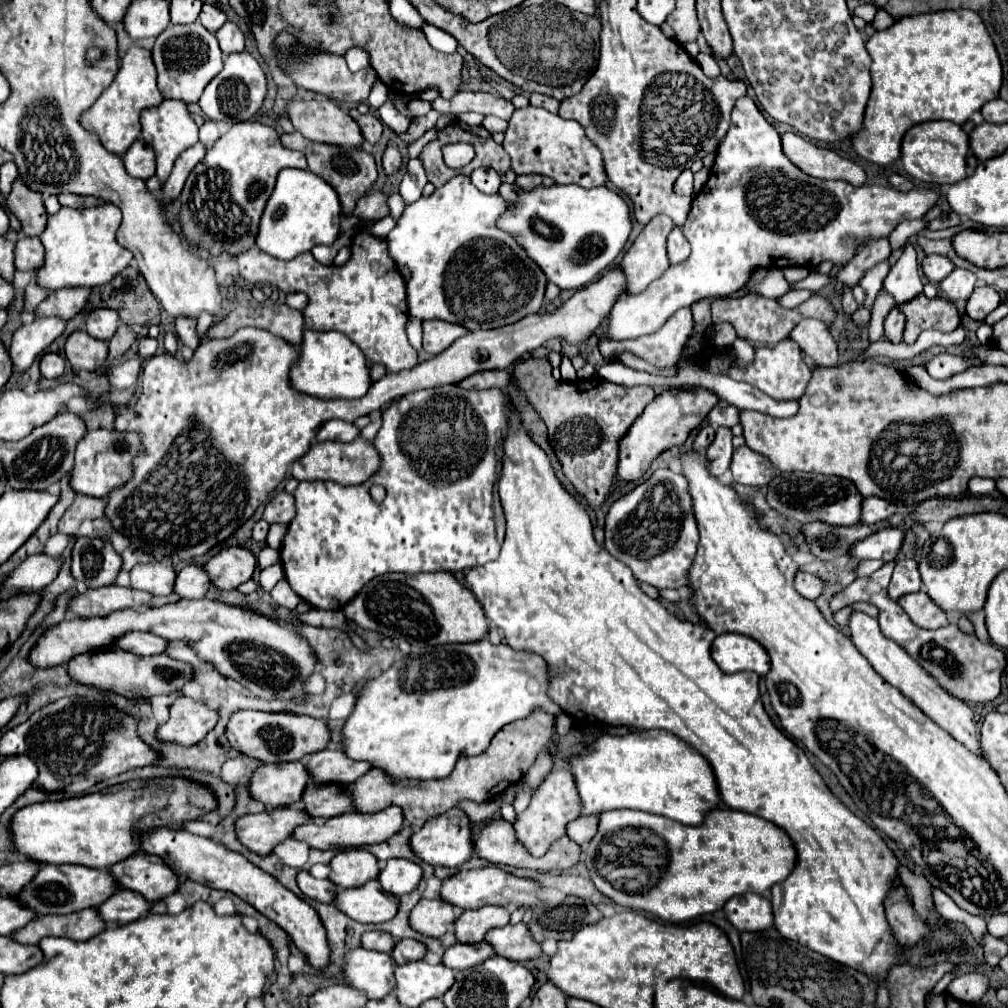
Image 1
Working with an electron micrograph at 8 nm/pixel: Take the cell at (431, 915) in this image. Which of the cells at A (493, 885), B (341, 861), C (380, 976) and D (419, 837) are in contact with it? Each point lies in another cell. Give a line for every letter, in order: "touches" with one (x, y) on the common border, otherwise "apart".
A: touches (448, 903)
B: apart
C: apart
D: apart

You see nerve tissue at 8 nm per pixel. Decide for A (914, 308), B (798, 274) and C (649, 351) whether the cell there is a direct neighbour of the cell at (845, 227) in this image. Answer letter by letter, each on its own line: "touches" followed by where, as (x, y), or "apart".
A: apart
B: touches (795, 265)
C: touches (652, 332)

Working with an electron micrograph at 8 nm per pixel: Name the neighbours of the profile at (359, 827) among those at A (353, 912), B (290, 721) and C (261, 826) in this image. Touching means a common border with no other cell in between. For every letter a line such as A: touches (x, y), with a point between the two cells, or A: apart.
A: apart
B: apart
C: touches (298, 825)

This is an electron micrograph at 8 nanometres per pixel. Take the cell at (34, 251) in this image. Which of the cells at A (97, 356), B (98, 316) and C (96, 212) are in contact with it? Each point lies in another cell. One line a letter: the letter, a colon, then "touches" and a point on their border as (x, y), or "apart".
A: apart
B: apart
C: touches (44, 254)

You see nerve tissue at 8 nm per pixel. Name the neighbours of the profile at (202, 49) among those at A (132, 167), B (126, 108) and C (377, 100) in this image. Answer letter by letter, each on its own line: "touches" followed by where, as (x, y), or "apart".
A: apart
B: touches (156, 74)
C: apart

